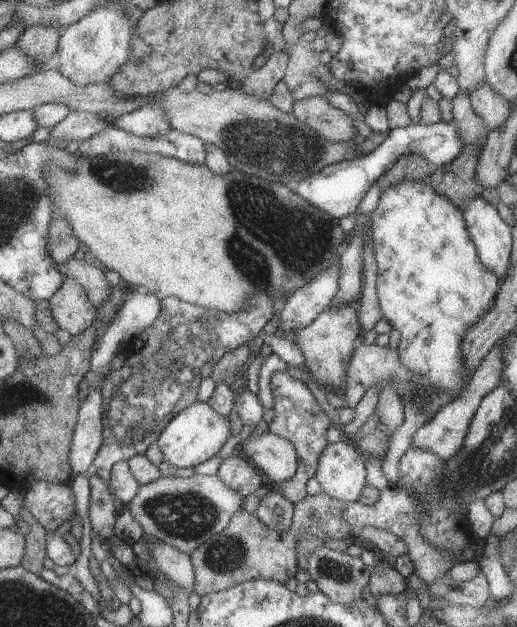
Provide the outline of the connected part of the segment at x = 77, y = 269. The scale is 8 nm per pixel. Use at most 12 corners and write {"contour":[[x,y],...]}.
{"contour":[[77,260],[63,265],[74,279],[97,307],[111,285],[98,264]]}

